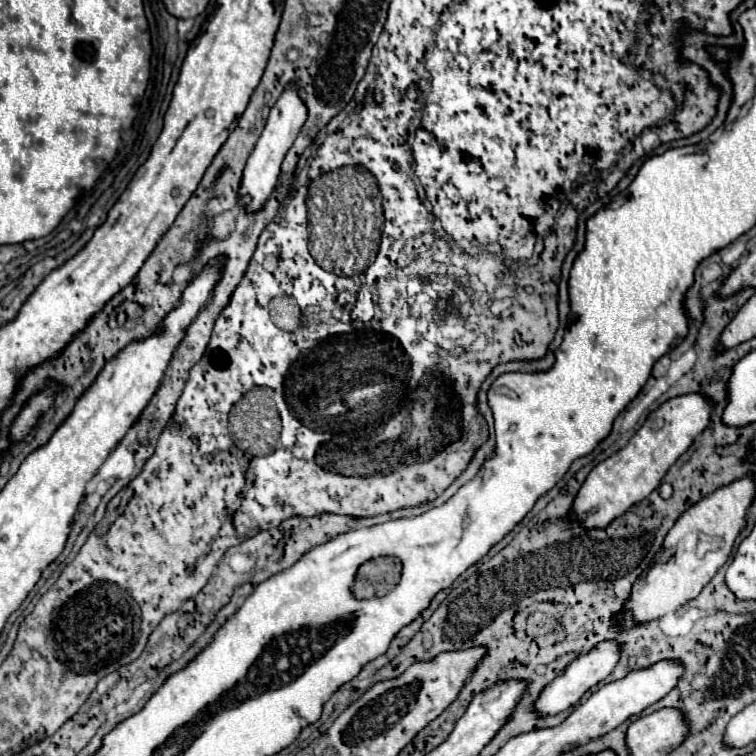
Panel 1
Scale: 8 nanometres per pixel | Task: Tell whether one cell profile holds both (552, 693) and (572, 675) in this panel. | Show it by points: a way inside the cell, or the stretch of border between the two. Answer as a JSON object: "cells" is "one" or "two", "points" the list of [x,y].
{"cells":"one","points":[[564,682]]}

